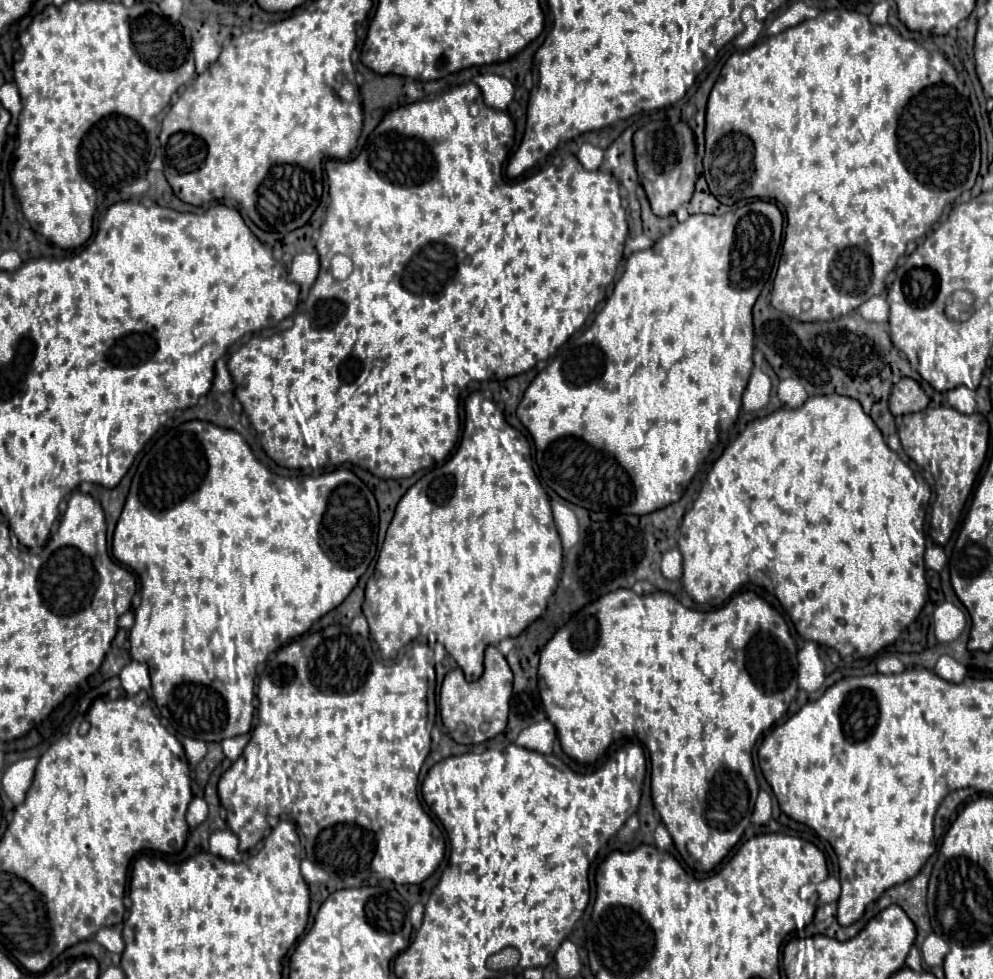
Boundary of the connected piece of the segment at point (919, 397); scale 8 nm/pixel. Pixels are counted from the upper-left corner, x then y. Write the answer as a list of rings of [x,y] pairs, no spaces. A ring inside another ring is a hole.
[[[903,377],[893,387],[891,397],[889,397],[889,409],[893,415],[923,411],[927,405],[929,405],[929,397],[921,389],[921,385],[911,377]]]

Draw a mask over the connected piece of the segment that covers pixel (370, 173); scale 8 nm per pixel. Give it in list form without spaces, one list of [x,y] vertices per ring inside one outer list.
[[[467,83],[431,101],[417,101],[389,111],[373,129],[367,145],[355,159],[329,159],[325,163],[331,203],[315,245],[321,269],[305,299],[305,311],[293,317],[295,323],[291,329],[269,337],[251,337],[227,359],[227,367],[235,383],[235,397],[241,401],[251,425],[259,433],[265,453],[277,465],[287,469],[324,469],[330,465],[337,467],[353,463],[381,479],[411,477],[419,469],[433,466],[435,469],[435,465],[442,465],[451,458],[458,443],[460,418],[457,399],[461,389],[465,389],[469,381],[503,381],[529,371],[537,361],[549,359],[557,347],[583,327],[597,303],[605,299],[605,287],[615,279],[627,239],[627,215],[621,203],[619,183],[607,171],[585,171],[575,155],[565,157],[559,167],[549,165],[523,181],[507,183],[501,177],[501,167],[515,143],[513,135],[515,125],[507,111],[493,111],[487,107],[483,103],[481,89],[475,83]]]

